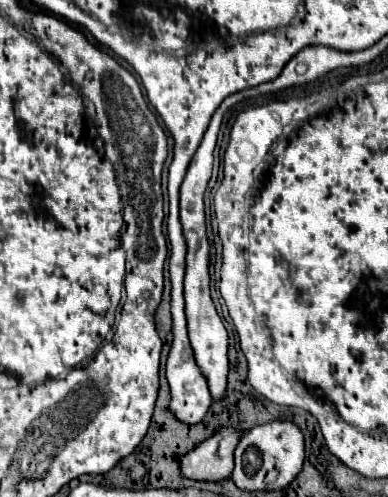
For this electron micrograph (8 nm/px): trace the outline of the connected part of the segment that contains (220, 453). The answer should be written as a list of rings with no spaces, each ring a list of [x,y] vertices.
[[[220,429],[202,441],[192,453],[182,455],[180,475],[194,481],[224,481],[234,469],[234,447],[242,433],[236,429]]]

